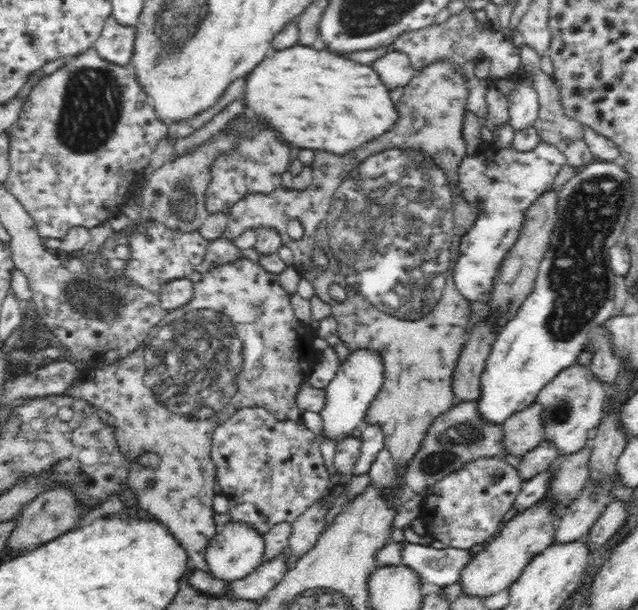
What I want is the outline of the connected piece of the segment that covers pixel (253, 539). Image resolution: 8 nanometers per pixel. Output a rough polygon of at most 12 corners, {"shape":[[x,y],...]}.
{"shape":[[230,521],[205,548],[213,578],[229,583],[260,565],[265,541]]}

